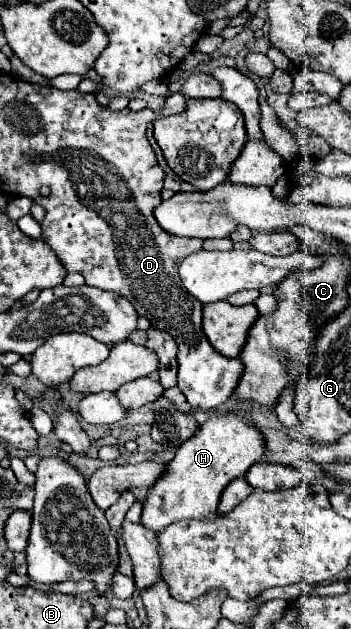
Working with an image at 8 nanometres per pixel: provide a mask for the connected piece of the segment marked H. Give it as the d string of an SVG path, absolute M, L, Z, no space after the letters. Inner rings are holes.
M233 412L213 414L189 440L181 444L175 458L167 464L165 476L153 488L149 488L147 500L143 504L141 524L145 524L149 530L161 532L165 526L179 520L213 516L221 490L233 478L243 476L249 466L261 462L263 454L265 436L251 418Z

